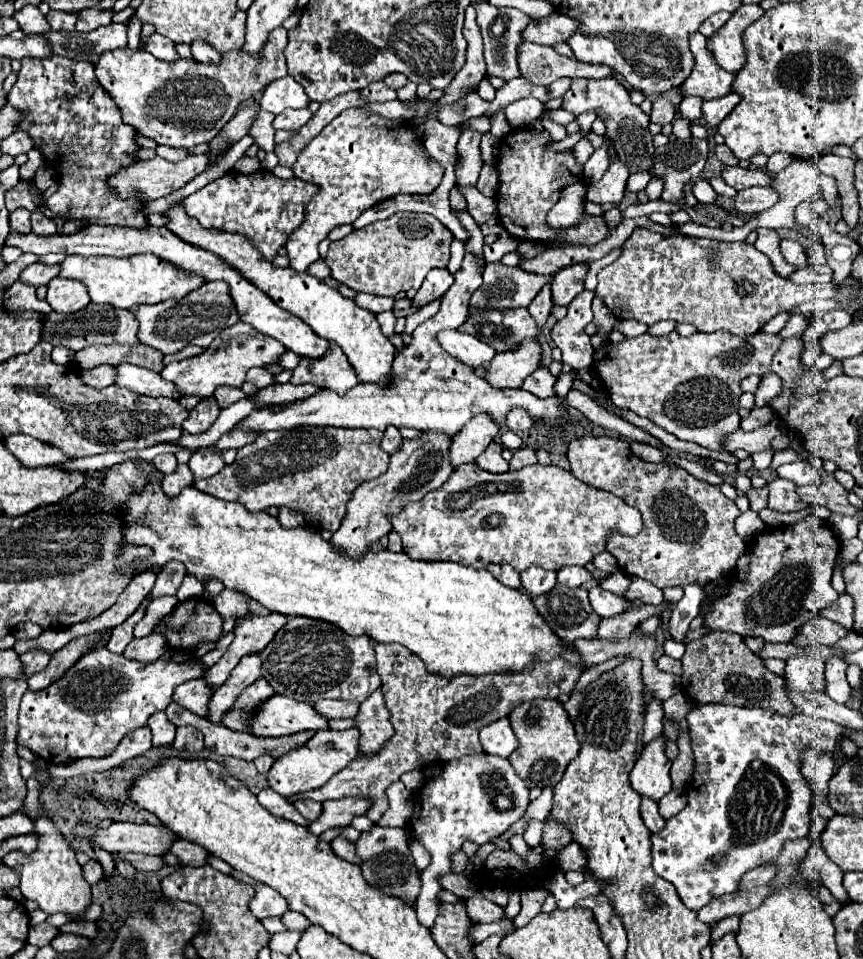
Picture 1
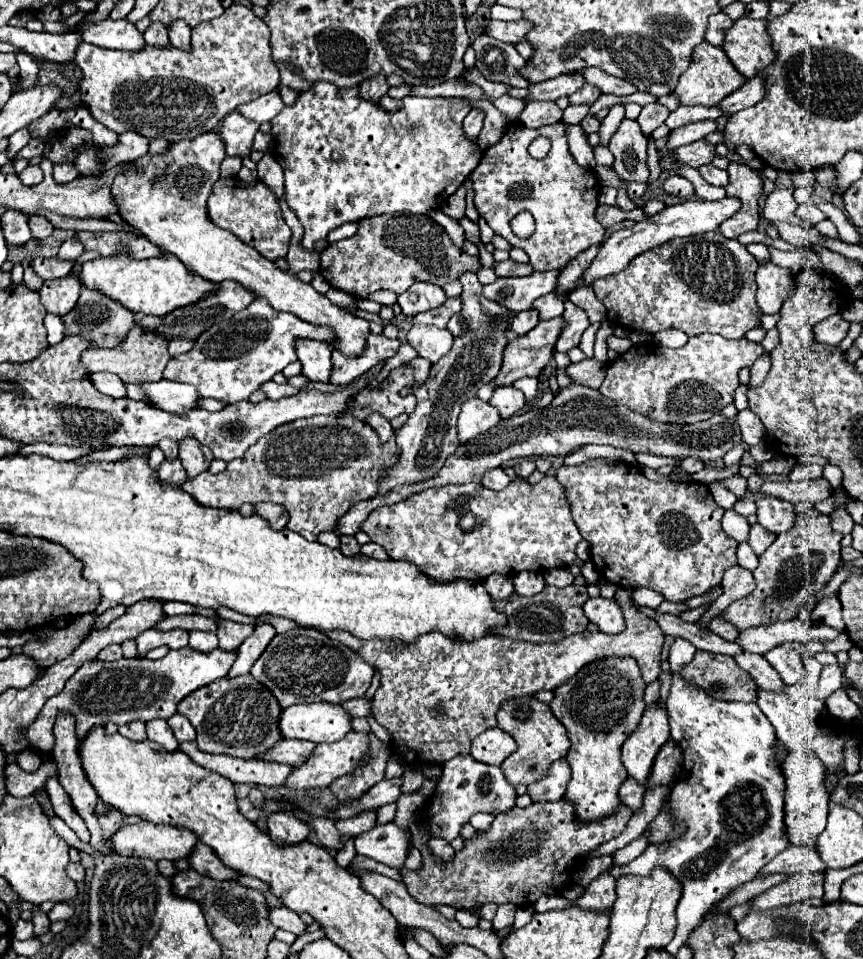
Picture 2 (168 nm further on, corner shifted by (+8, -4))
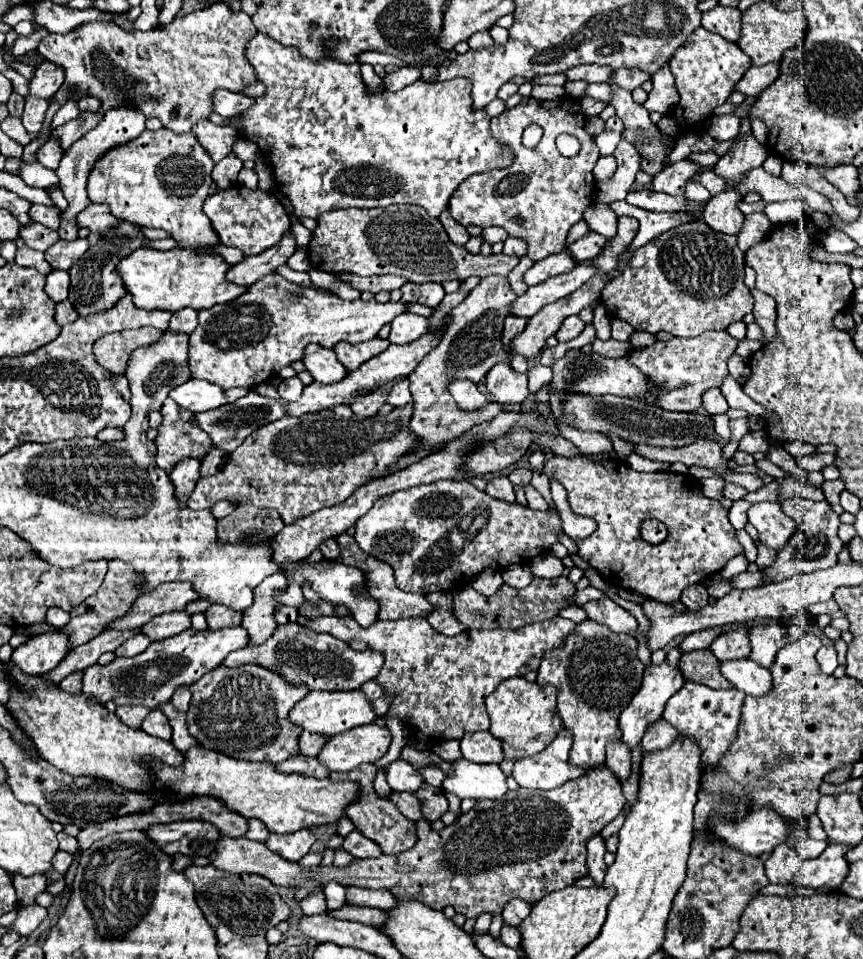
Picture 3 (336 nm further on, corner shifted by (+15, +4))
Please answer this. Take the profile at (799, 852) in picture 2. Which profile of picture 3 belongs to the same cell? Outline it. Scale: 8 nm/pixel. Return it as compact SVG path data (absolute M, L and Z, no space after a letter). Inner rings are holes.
M805 838L801 844L797 844L797 852L803 860L807 858L817 858L821 856L821 852L827 848L827 842L817 842L817 840L811 840L811 838Z

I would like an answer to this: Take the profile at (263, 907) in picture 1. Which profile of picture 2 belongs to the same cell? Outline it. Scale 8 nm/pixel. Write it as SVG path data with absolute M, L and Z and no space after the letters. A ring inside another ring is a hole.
M272 908L270 910L270 920L272 924L276 924L278 928L282 930L288 930L296 936L302 936L306 934L306 924L300 920L300 916L296 912L292 912L290 908Z

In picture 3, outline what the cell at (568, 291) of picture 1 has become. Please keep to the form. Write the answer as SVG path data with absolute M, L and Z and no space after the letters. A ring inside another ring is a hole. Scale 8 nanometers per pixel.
M589 232L589 234L585 234L583 238L579 238L577 242L569 244L567 250L569 250L569 254L573 256L573 260L583 262L583 260L589 260L589 258L595 258L595 256L603 250L605 242L607 242L605 236L595 234L595 232Z

